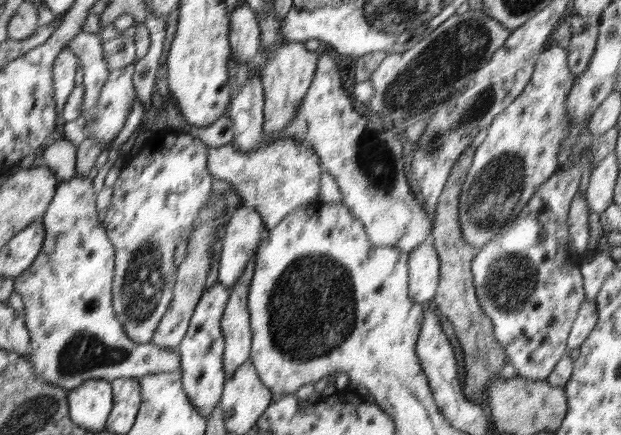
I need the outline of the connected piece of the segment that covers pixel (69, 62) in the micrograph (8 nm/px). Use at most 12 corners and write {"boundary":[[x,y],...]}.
{"boundary":[[63,50],[54,63],[54,100],[63,109],[75,87],[78,58]]}

